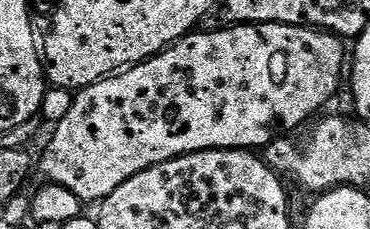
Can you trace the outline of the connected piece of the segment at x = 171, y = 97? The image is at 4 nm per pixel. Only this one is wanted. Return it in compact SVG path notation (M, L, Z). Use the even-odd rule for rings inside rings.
M240 23L238 25L224 26L224 31L203 31L184 35L178 43L172 43L165 51L159 52L151 59L143 63L134 64L106 79L82 88L74 96L72 108L65 114L63 120L54 124L51 140L43 151L43 160L38 160L37 167L44 171L46 177L52 183L58 183L60 187L69 189L84 204L95 205L107 199L113 189L125 185L129 177L141 173L158 163L164 163L170 159L176 159L179 155L188 155L191 151L226 151L228 149L263 149L272 142L276 134L275 122L283 127L291 129L303 124L319 109L323 108L339 89L341 73L345 71L344 42L331 32L322 28L301 27L285 25L284 23Z

